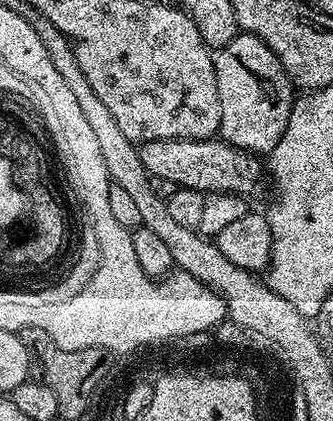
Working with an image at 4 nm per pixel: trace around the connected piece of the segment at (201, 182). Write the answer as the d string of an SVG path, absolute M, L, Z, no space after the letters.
M219 137L206 140L154 140L139 147L140 159L146 172L152 178L174 180L179 188L185 186L191 190L202 190L210 194L242 194L252 196L260 186L260 177L265 177L266 170L259 157L247 150L234 148L229 142Z

